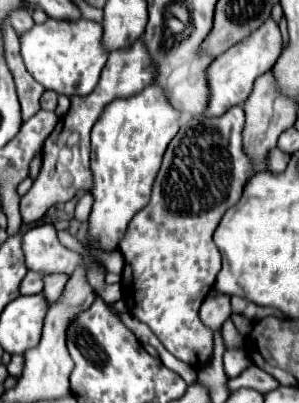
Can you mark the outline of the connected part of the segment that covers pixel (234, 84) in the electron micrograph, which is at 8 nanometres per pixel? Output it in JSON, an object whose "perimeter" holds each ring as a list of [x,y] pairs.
{"perimeter":[[[267,19],[257,31],[253,31],[253,35],[249,35],[247,39],[233,45],[223,55],[219,55],[205,71],[207,87],[209,87],[209,101],[201,115],[203,117],[219,117],[233,105],[243,105],[253,89],[253,81],[275,65],[275,61],[281,55],[281,49],[283,49],[283,45],[281,45],[279,27],[273,19]]]}

